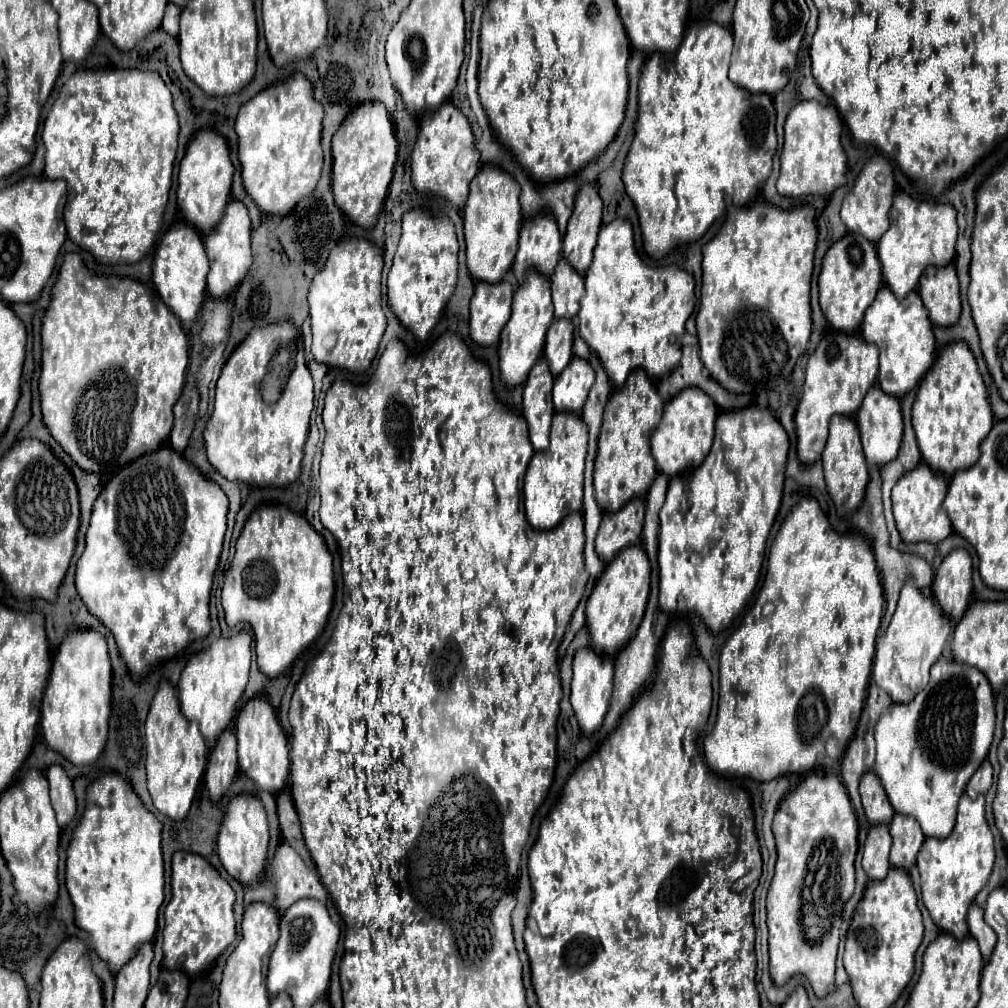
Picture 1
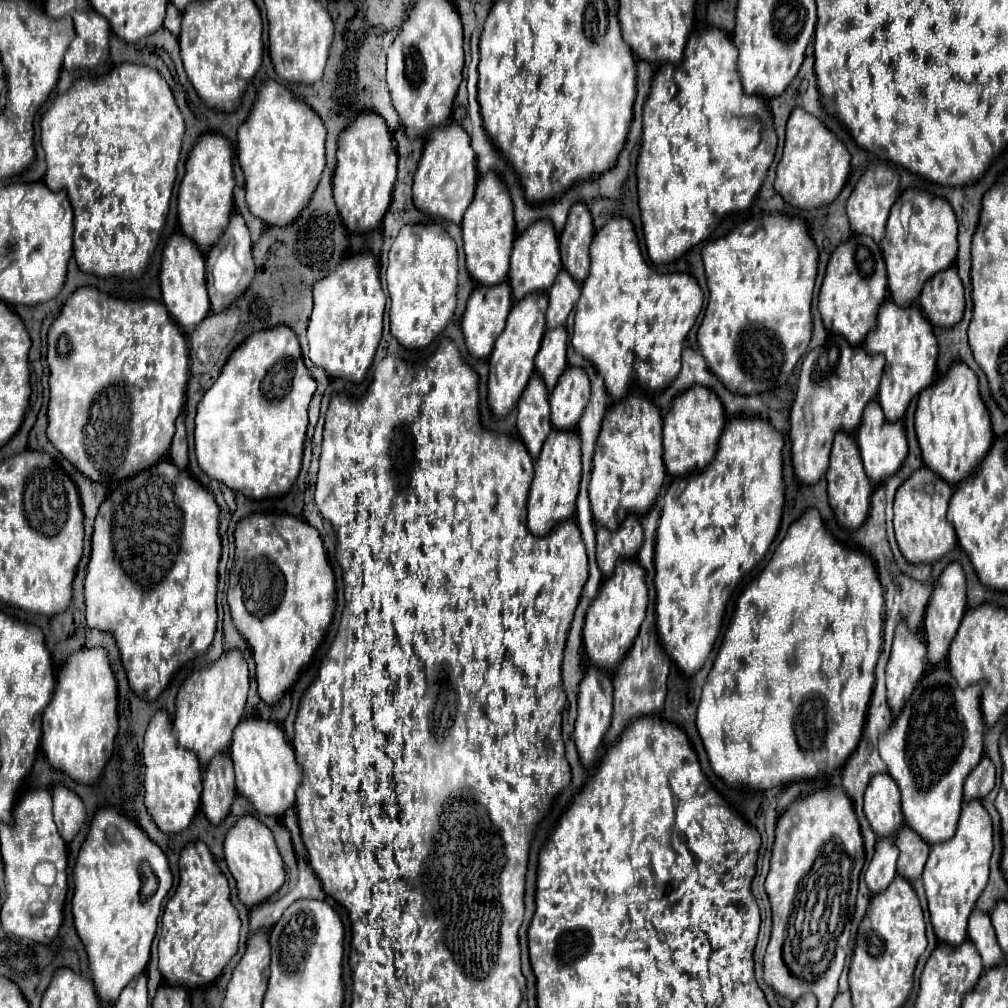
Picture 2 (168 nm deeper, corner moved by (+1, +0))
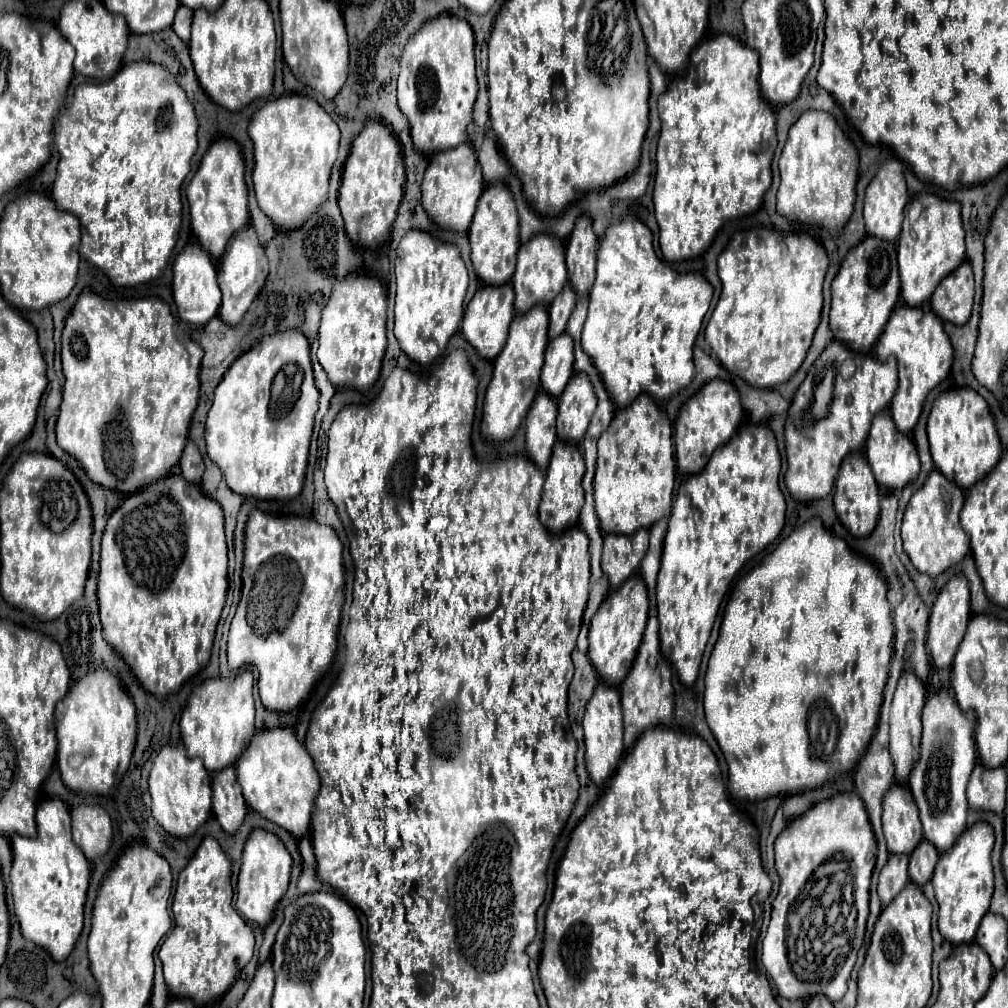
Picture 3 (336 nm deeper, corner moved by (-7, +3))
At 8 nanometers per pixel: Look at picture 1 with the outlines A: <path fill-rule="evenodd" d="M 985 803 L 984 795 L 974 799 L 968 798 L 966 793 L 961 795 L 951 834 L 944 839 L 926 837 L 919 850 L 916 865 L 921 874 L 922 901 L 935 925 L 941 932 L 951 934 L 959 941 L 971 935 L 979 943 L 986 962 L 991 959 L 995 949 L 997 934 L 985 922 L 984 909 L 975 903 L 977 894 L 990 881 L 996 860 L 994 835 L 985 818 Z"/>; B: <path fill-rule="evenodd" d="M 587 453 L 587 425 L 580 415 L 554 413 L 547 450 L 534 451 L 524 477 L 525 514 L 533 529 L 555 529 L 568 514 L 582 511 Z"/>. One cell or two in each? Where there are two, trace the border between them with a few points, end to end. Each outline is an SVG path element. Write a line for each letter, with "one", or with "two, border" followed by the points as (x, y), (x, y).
A: two, border (974, 902), (969, 906), (966, 913), (969, 934)
B: one

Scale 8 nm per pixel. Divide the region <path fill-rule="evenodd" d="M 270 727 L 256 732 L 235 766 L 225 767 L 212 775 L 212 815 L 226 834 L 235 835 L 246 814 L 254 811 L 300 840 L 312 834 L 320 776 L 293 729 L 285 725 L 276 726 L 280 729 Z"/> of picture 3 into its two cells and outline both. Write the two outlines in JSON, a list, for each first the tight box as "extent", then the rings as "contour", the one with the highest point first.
[{"extent":[235,725,320,840],"contour":[[[285,725],[276,726],[280,729],[270,727],[257,731],[238,758],[235,764],[238,784],[250,811],[272,821],[300,840],[312,834],[320,776],[311,755],[305,745],[298,741],[293,729]]]},{"extent":[212,766,250,835],"contour":[[[235,766],[221,769],[220,772],[212,775],[212,780],[212,815],[226,834],[235,835],[250,811],[243,799]]]}]

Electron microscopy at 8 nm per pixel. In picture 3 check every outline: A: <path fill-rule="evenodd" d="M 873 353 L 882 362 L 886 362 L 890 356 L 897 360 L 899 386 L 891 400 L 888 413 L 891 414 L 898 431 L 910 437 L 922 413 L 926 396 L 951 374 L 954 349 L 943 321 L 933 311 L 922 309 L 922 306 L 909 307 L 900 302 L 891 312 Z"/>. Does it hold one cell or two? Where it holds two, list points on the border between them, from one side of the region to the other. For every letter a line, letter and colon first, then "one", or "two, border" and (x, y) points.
A: one

